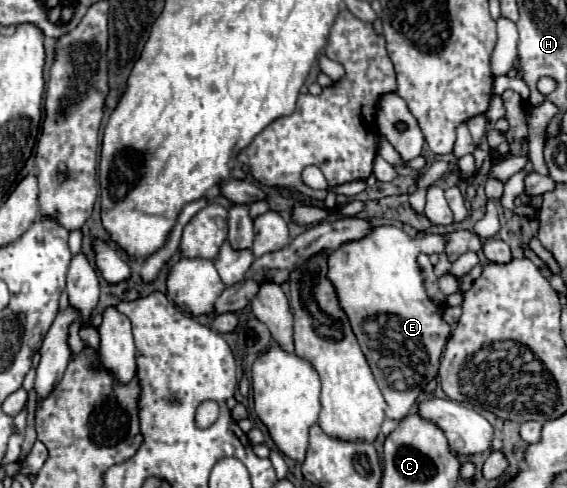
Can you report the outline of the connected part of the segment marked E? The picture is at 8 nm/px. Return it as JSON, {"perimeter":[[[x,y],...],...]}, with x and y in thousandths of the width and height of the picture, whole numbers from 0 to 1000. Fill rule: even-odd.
{"perimeter":[[[663,463],[660,475],[653,475],[653,484],[631,496],[603,500],[603,508],[596,508],[589,525],[582,525],[582,574],[589,578],[600,623],[617,652],[621,676],[638,709],[638,721],[653,746],[667,795],[674,799],[674,811],[684,828],[681,852],[691,861],[709,861],[713,852],[720,852],[748,791],[769,775],[783,705],[794,693],[794,664],[783,656],[783,635],[794,631],[794,607],[787,607],[780,623],[765,623],[755,611],[755,631],[737,611],[723,611],[727,607],[723,598],[751,598],[748,566],[737,545],[737,525],[780,516],[780,512],[783,512],[783,492],[776,480],[723,484],[698,463]]]}

